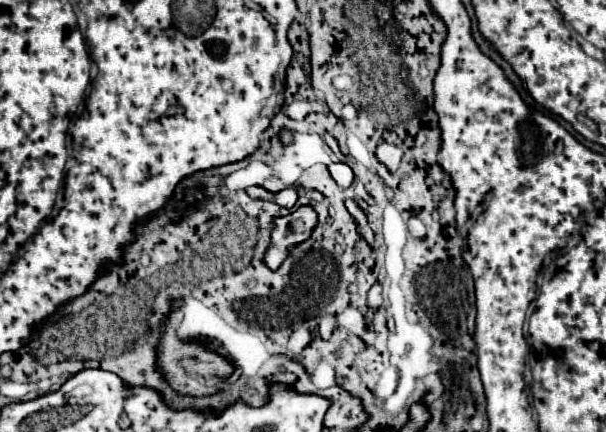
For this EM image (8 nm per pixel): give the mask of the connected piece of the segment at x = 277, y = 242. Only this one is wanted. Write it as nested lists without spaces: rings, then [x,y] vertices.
[[[301,205],[285,217],[275,217],[271,229],[271,243],[263,257],[265,267],[277,271],[281,263],[291,255],[291,249],[311,237],[317,223],[319,219],[311,205]]]

